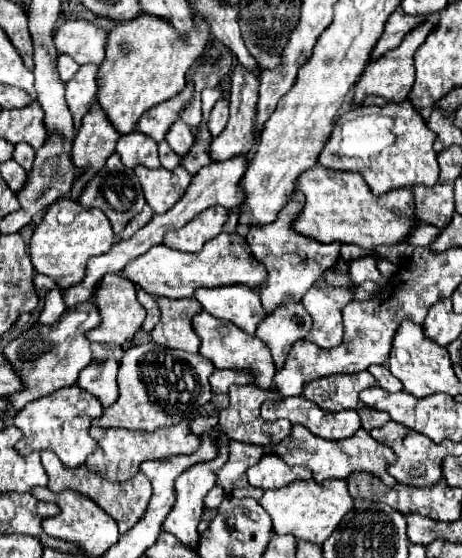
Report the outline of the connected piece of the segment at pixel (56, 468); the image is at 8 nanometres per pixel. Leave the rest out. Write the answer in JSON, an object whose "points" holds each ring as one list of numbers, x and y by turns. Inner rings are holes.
{"points":[[42,451,42,465,50,477,48,481,48,489,58,493,62,489,72,489,72,491,78,491,86,497,90,497,92,501,96,501,116,523,118,523,118,529,120,533,126,533,128,529,132,529,146,513,146,507,150,503,150,497,152,497,152,485,150,485,150,479,146,479,146,475,142,471,138,471,132,479,128,481,108,481,104,475,98,475,96,471,88,469,86,465,80,465,80,467,64,467,62,461,58,457,54,457,52,451]]}

